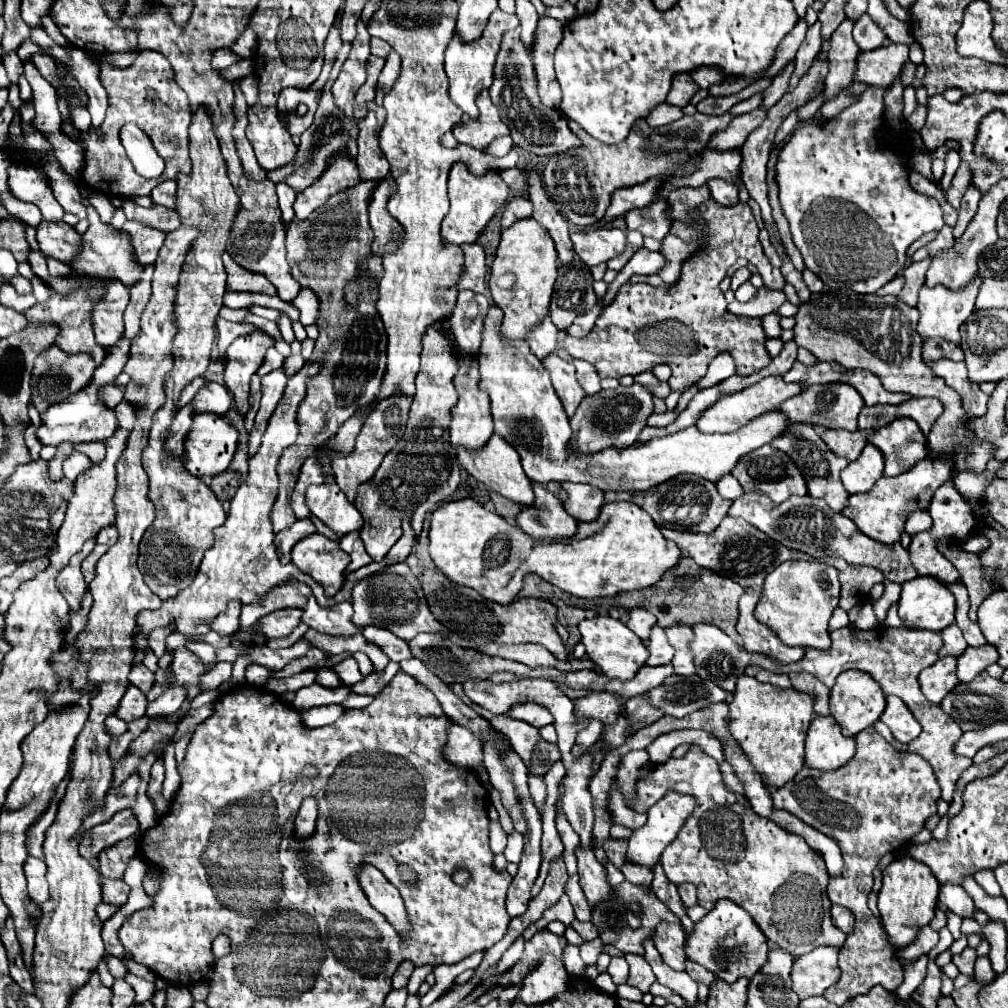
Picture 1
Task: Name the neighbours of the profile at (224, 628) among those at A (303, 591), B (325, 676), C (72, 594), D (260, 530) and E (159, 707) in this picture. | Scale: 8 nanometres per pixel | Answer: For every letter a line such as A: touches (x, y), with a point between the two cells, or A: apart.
A: touches (238, 617)
B: apart
C: apart
D: touches (225, 610)
E: apart

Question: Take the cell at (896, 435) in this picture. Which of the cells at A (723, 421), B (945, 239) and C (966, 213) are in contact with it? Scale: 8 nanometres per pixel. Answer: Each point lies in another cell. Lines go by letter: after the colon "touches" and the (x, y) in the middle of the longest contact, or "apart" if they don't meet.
A: apart
B: apart
C: apart

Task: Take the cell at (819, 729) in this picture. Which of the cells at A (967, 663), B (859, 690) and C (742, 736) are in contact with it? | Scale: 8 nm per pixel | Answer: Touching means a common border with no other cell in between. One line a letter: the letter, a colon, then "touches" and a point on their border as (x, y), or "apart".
A: apart
B: touches (839, 727)
C: touches (805, 738)

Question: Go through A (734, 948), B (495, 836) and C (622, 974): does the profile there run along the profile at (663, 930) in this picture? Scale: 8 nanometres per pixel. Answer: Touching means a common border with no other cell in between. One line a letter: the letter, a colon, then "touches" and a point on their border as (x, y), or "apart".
A: touches (684, 946)
B: apart
C: apart

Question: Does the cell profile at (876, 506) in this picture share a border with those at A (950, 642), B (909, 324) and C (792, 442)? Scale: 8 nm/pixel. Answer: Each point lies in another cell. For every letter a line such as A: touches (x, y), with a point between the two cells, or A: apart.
A: apart
B: touches (946, 451)
C: touches (847, 504)

